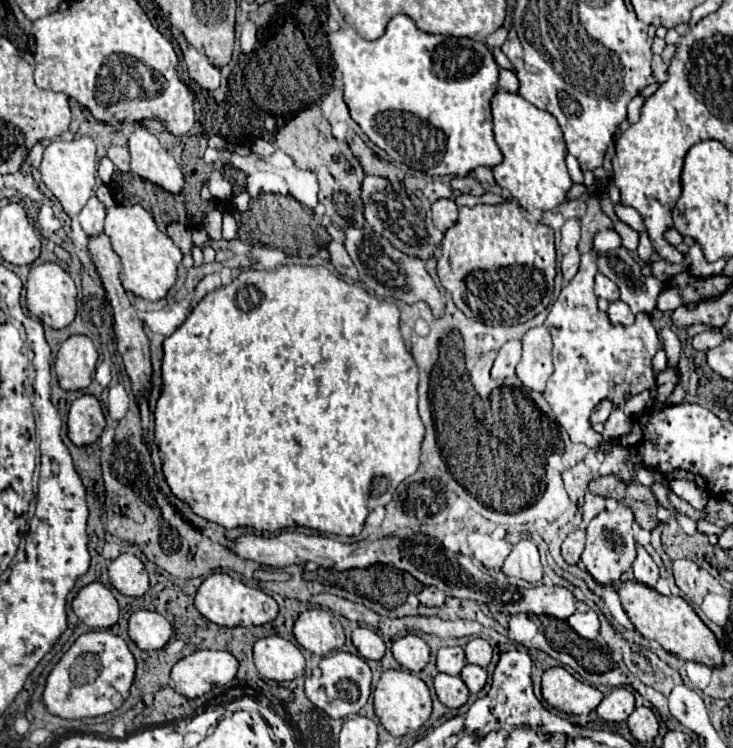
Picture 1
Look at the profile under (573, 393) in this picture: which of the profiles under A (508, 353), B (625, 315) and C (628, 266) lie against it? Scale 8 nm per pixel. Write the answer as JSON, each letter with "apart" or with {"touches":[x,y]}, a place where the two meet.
{"A":"apart","B":{"touches":[620,324]},"C":{"touches":[602,253]}}

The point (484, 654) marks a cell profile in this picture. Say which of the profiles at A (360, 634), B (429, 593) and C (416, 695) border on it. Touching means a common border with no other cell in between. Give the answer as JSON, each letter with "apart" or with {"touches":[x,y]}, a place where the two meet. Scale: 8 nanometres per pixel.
{"A":"apart","B":"apart","C":"apart"}

